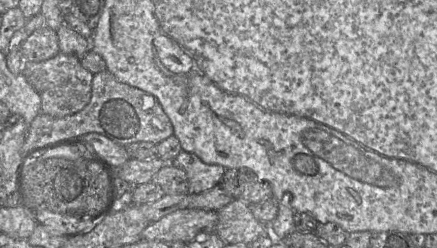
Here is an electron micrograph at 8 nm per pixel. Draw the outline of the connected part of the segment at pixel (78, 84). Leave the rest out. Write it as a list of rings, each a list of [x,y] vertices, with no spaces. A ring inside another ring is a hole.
[[[59,52],[42,62],[28,61],[23,71],[27,81],[41,97],[41,112],[60,118],[82,110],[91,100],[93,74],[83,67],[81,59]]]

